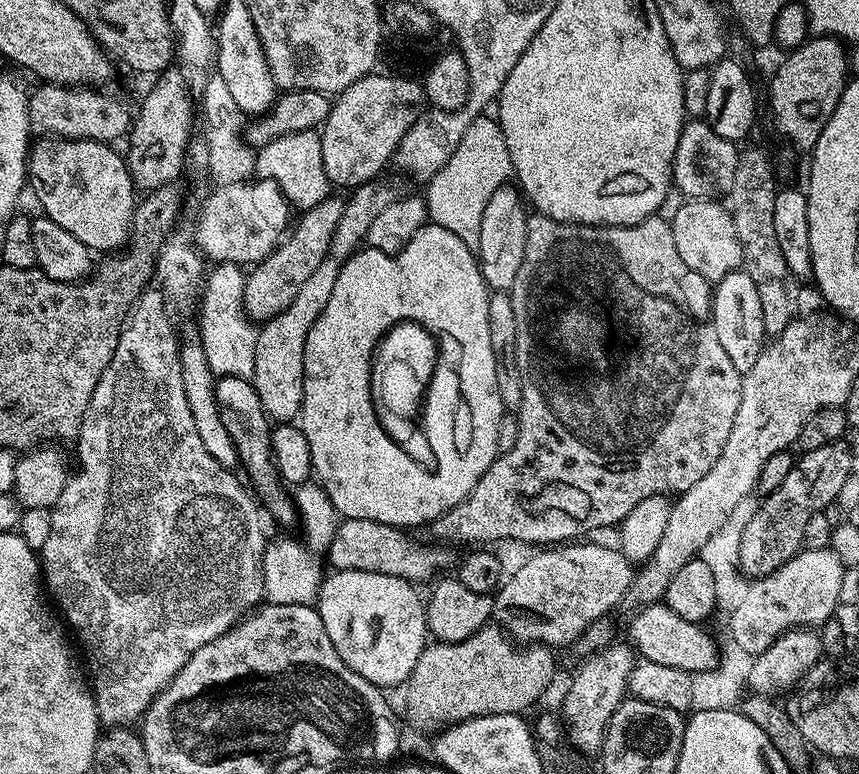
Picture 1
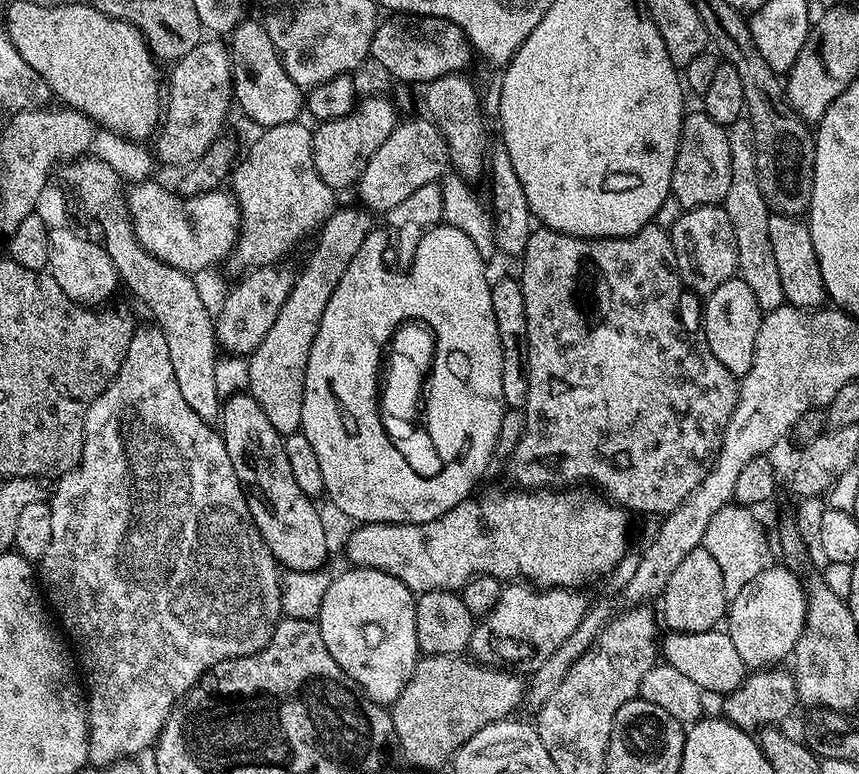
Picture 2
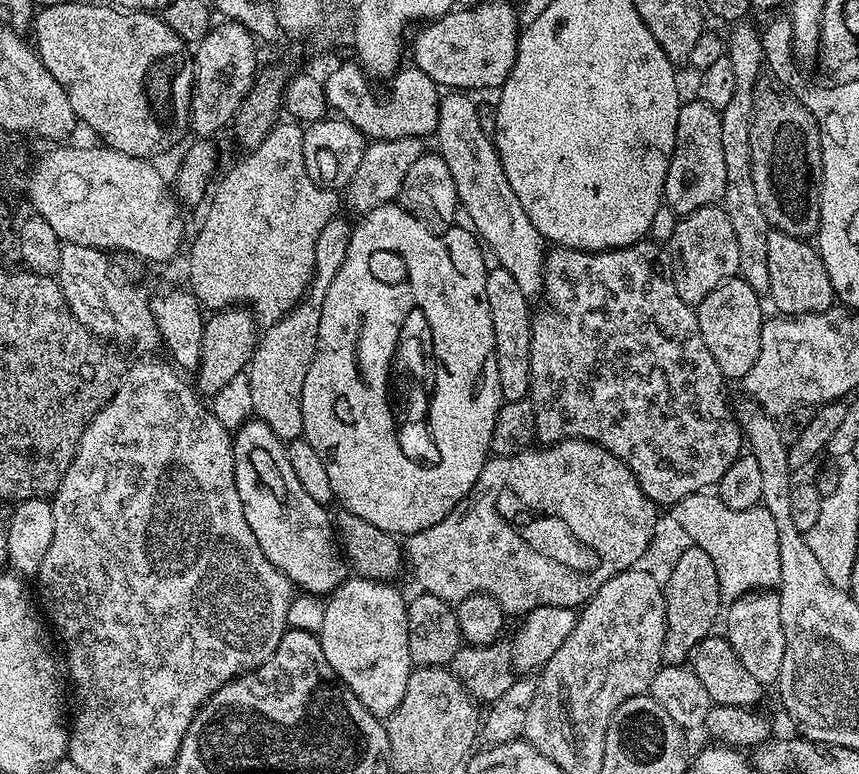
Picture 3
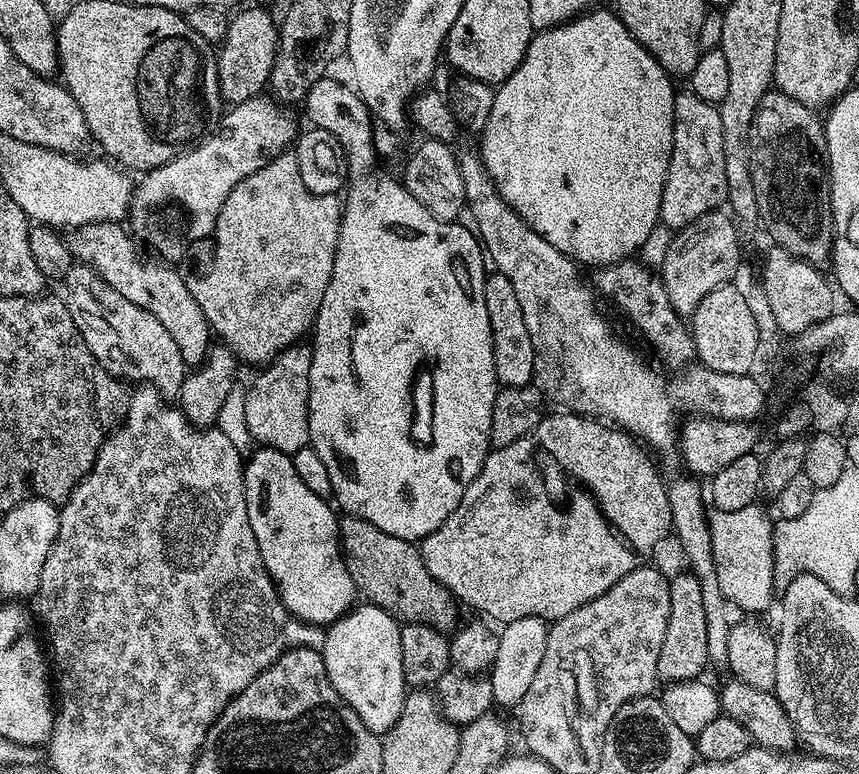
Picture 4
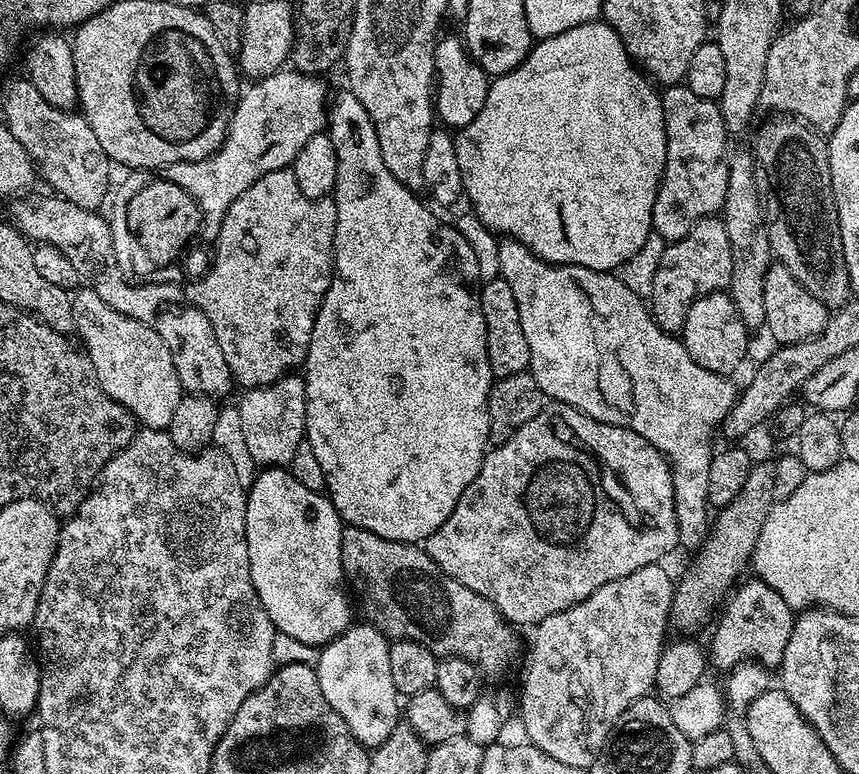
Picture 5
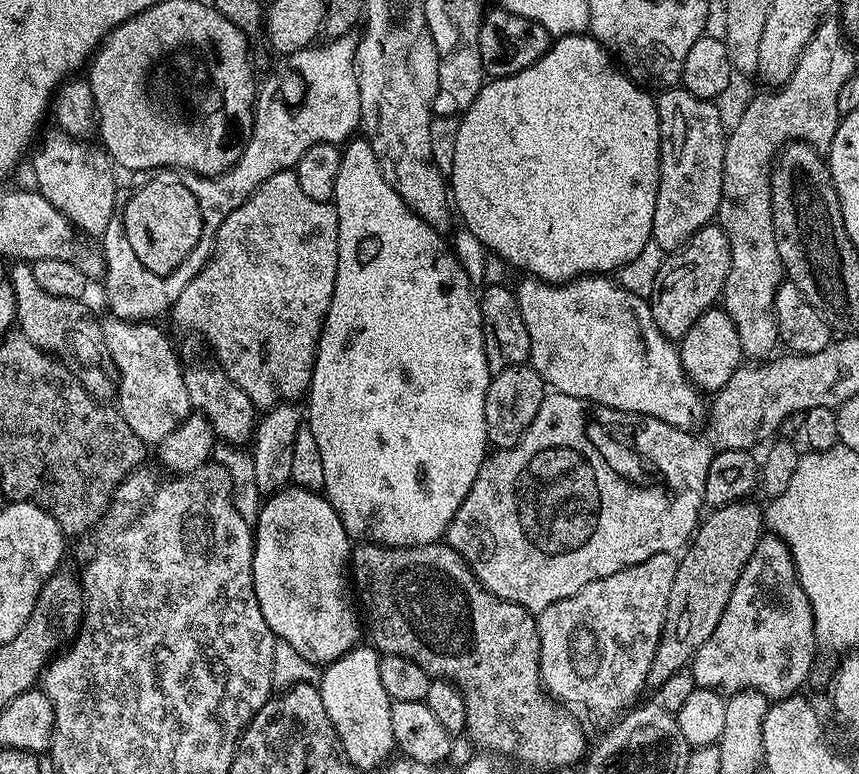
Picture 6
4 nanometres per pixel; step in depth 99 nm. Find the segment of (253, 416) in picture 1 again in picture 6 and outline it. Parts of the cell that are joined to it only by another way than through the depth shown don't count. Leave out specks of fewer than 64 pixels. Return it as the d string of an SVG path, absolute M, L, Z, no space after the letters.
M289 486L271 493L261 503L260 512L254 521L252 573L254 594L262 610L262 618L277 640L294 646L302 658L321 666L342 658L362 640L362 616L354 603L350 576L346 571L349 564L350 537L327 496Z

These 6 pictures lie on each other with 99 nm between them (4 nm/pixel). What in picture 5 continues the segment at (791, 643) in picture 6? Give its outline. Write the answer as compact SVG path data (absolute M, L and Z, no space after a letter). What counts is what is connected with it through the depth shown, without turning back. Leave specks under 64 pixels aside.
M751 579L746 584L741 583L731 593L727 601L728 609L726 604L719 613L720 622L712 636L710 660L715 667L717 664L723 670L731 670L749 662L763 664L769 670L779 669L790 642L790 634L796 625L794 609L786 602L786 598L782 598L782 594L778 594L778 590L774 590L765 580Z

